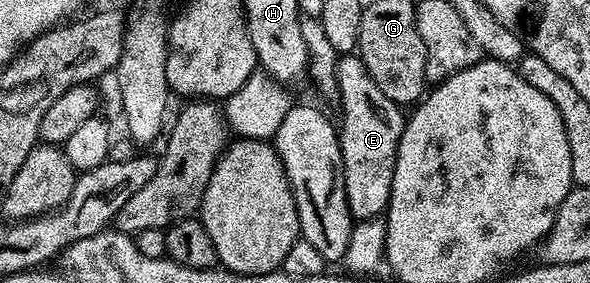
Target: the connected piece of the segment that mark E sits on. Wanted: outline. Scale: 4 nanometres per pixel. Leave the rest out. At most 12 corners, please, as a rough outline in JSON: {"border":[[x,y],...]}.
{"border":[[339,57],[350,217],[385,215],[404,110]]}

